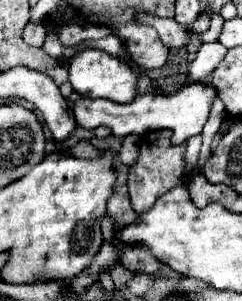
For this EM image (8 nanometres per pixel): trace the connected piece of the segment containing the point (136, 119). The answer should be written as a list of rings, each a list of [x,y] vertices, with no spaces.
[[[194,83],[186,85],[174,95],[162,95],[162,93],[144,93],[134,99],[134,103],[128,105],[118,105],[118,103],[108,103],[106,99],[88,99],[82,97],[74,103],[72,111],[76,117],[76,123],[84,129],[96,129],[100,125],[106,125],[112,129],[116,137],[126,137],[126,135],[142,135],[144,131],[154,131],[154,129],[170,129],[172,131],[172,143],[184,143],[192,135],[198,135],[208,119],[212,101],[216,97],[216,89],[210,85]]]

